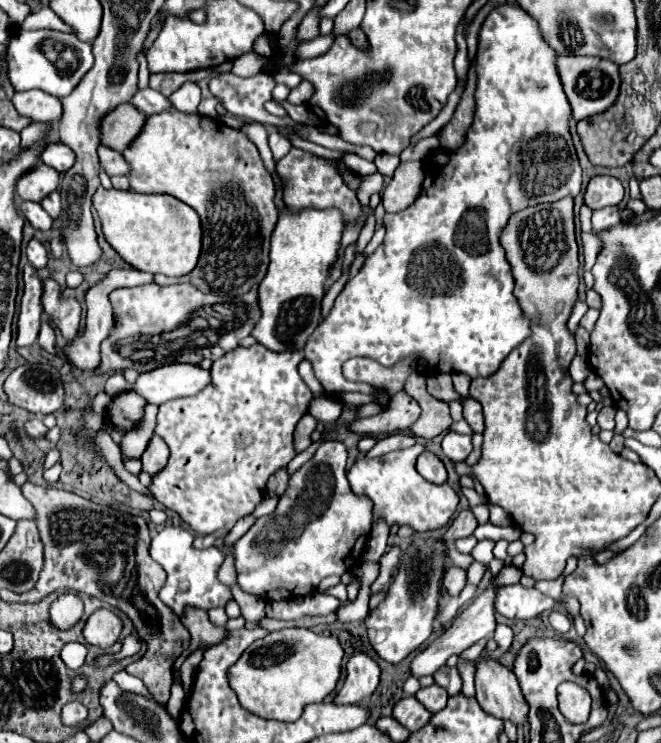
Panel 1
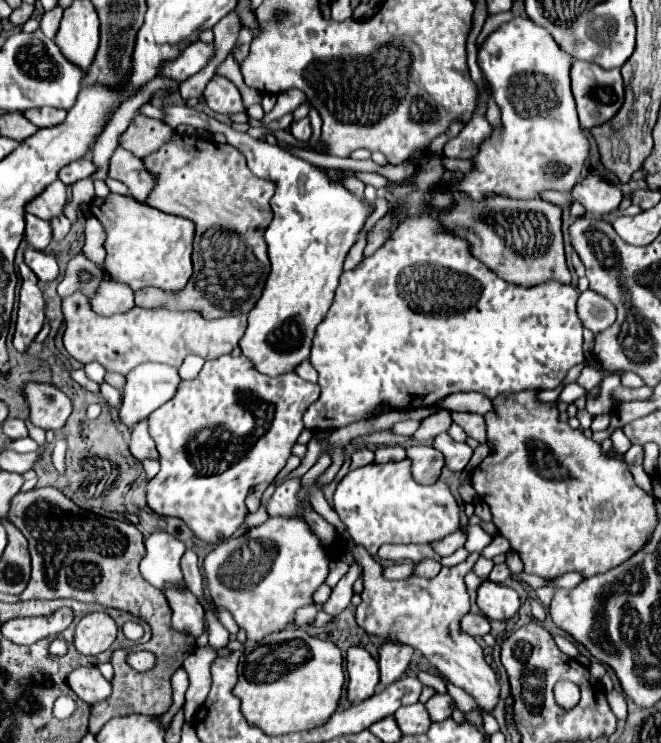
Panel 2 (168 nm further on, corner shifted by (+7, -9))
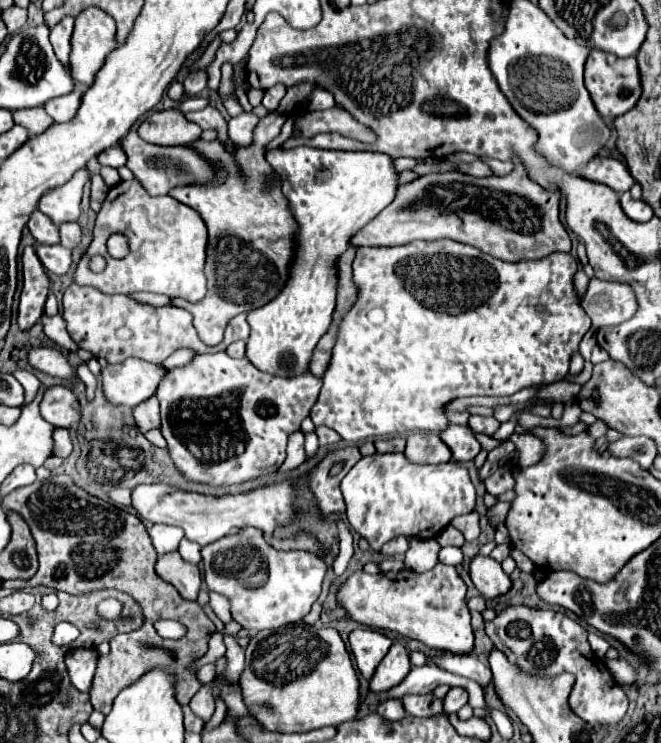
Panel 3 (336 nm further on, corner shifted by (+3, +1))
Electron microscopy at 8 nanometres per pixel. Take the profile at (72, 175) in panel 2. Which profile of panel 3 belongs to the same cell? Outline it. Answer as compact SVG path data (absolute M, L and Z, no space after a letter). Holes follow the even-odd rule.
M111 146L109 150L105 150L105 154L99 154L99 160L103 166L113 166L113 168L121 168L127 162L127 154L121 146Z

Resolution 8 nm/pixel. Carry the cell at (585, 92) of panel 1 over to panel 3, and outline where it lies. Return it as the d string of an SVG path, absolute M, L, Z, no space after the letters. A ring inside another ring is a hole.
M591 50L587 64L585 64L585 86L593 98L599 114L603 114L603 118L607 118L607 120L613 120L613 118L629 112L637 104L637 100L643 92L637 60L633 56L617 58L603 50Z

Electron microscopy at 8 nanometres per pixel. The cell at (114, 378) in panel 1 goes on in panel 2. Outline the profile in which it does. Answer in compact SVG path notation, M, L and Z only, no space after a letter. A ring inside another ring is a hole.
M98 362L86 364L84 367L84 371L89 379L97 382L98 384L102 384L104 382L106 370Z

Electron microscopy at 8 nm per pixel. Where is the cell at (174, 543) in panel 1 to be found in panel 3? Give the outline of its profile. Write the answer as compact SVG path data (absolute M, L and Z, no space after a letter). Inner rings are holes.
M153 524L149 528L149 536L153 540L153 546L157 550L157 554L165 554L169 550L177 550L183 534L181 530L173 528L173 526L165 526L165 524Z

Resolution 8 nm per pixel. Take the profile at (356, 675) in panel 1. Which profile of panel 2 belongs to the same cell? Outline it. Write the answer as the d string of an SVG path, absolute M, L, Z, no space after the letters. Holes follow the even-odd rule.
M359 646L349 648L347 674L349 674L347 700L351 704L363 702L375 694L375 688L379 684L379 668L377 668L375 658L369 652L365 652Z

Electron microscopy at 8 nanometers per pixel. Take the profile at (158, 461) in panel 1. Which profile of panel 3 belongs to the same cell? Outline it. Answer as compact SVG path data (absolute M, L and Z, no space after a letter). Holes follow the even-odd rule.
M155 396L147 398L145 402L141 402L137 408L133 408L133 416L137 426L141 428L141 432L147 432L151 428L159 428L159 402Z

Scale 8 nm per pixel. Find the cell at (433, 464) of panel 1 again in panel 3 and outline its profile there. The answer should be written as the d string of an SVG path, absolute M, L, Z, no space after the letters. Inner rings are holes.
M411 432L407 436L405 456L415 464L443 464L451 460L451 450L439 438L439 434Z

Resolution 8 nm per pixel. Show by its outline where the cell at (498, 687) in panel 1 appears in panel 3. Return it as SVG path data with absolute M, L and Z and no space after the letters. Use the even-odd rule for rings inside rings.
M437 564L435 568L431 568L429 572L423 572L423 574L417 574L413 570L399 570L399 572L389 572L389 574L365 574L361 570L361 572L351 574L339 586L335 598L337 598L339 606L345 608L347 616L359 624L397 632L401 636L419 640L435 650L445 650L445 652L453 652L453 654L457 654L457 652L467 654L473 650L475 638L473 638L471 616L469 616L469 608L465 602L465 594L467 594L467 586L459 578L455 566Z

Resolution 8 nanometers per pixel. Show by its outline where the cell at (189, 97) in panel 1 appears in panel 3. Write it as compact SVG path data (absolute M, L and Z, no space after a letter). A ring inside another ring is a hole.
M199 70L199 72L191 72L185 82L183 82L183 88L185 88L185 96L191 98L191 96L197 96L199 92L203 92L207 86L207 74L205 70Z

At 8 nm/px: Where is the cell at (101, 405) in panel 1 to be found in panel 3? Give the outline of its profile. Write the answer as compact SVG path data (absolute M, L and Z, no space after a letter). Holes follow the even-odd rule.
M43 314L41 316L41 322L43 322L43 330L47 334L47 338L51 338L55 344L59 344L61 348L65 348L65 344L75 344L65 328L65 320L61 314L55 314L55 316L47 316Z

